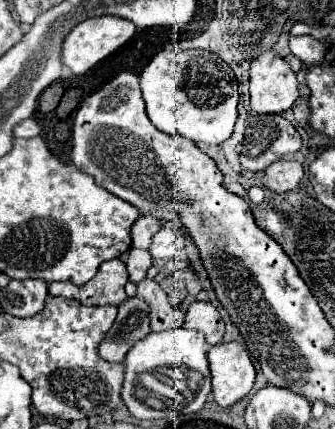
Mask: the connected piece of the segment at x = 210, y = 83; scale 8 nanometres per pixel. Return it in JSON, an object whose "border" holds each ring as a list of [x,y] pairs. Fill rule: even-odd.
{"border":[[[173,50],[159,52],[141,72],[139,84],[143,90],[143,100],[147,104],[147,116],[159,130],[167,134],[181,134],[193,142],[203,144],[221,144],[233,134],[237,120],[237,80],[229,64],[225,64],[217,54],[207,50]]]}

